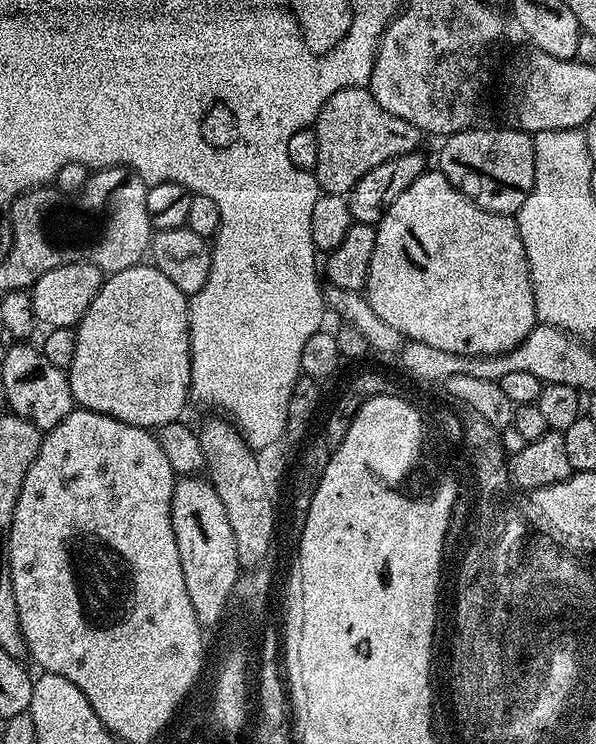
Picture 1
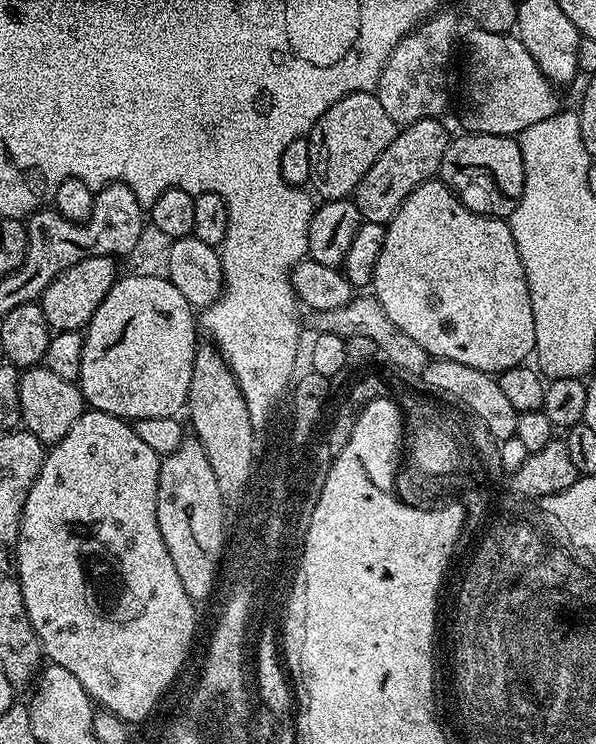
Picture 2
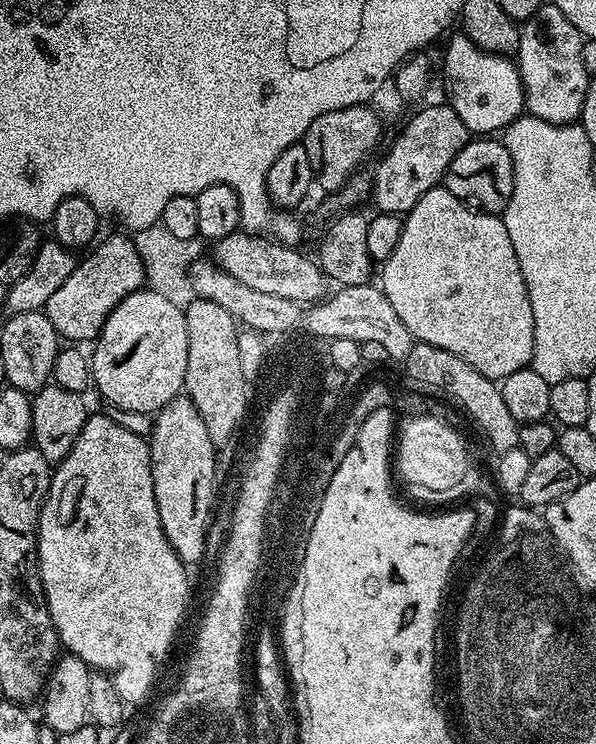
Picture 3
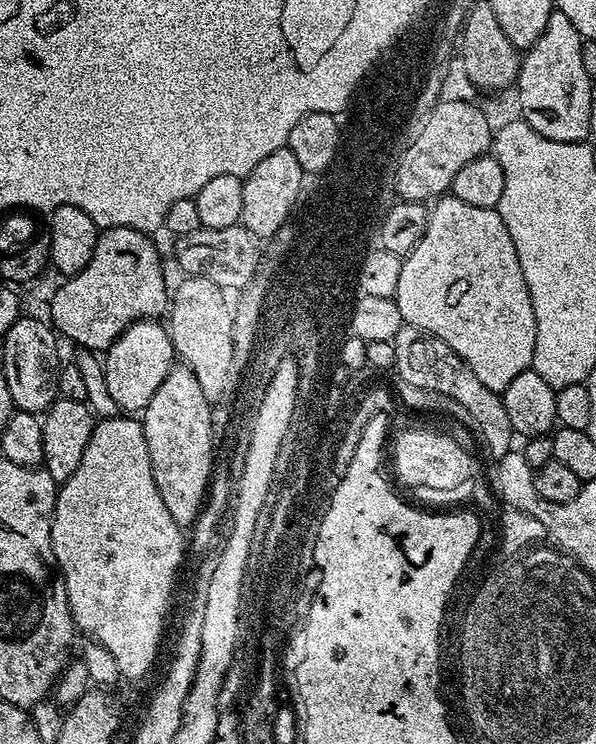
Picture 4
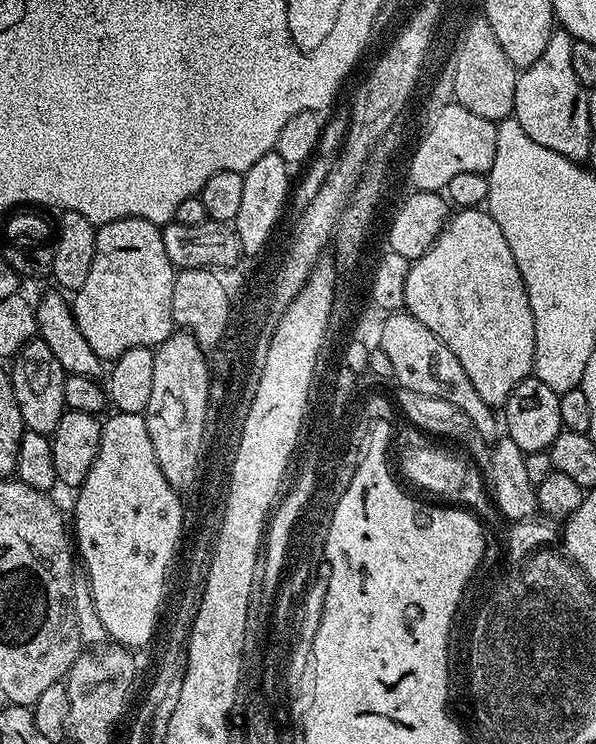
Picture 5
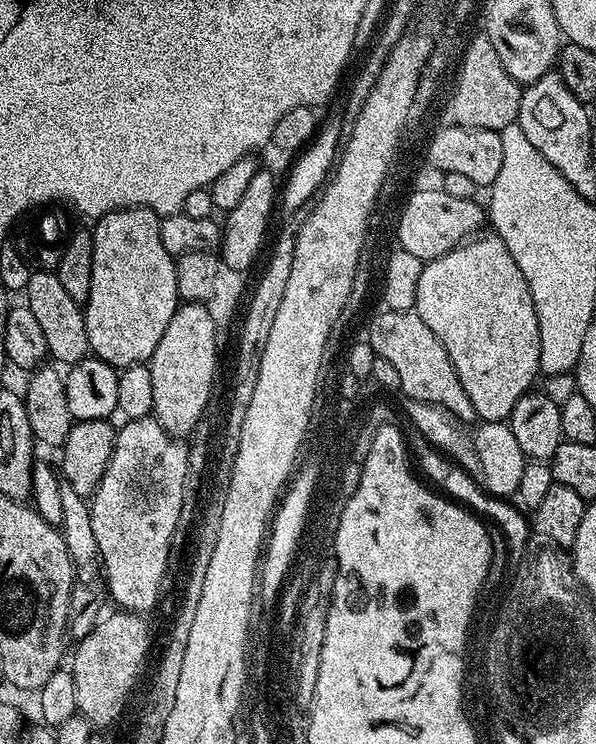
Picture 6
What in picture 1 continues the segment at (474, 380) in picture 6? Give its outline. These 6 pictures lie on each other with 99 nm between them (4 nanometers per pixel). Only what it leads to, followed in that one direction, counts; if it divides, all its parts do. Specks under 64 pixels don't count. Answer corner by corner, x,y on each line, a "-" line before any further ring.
425,170
398,198
394,198
386,214
376,225
376,245
374,258
370,258
370,274
366,295
374,314
394,326
394,330
401,332
408,340
426,342
426,346
438,346
438,350
450,350
454,354
463,356
497,356
503,352
514,350
528,337
530,330
535,328
538,321
534,306
534,290
532,289
532,275
526,262
526,250
522,246
520,231
515,219
510,216
499,216
493,212
482,210
473,200
468,200
462,193
445,178
439,170

